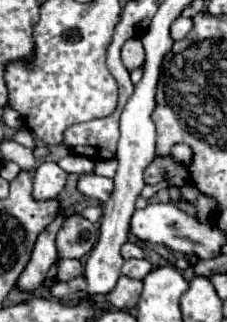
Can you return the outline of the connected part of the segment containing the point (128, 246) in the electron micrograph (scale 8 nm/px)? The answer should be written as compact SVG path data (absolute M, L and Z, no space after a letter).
M126 242L126 244L122 246L122 256L124 256L124 260L130 260L130 258L144 258L144 252L142 252L142 248L140 248L138 244Z

